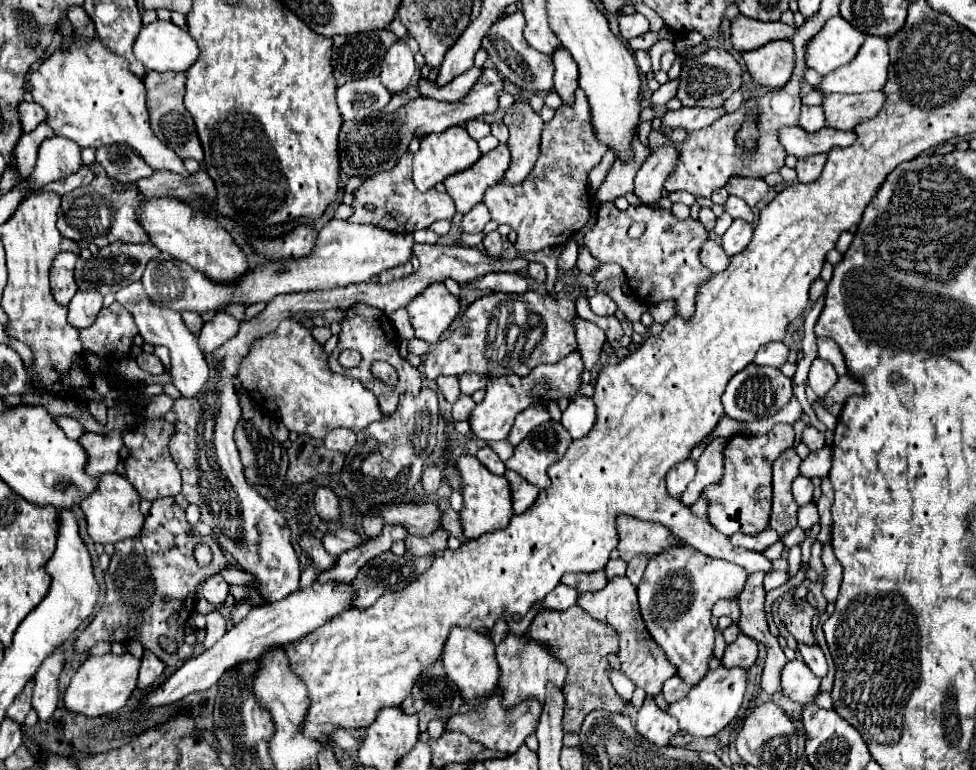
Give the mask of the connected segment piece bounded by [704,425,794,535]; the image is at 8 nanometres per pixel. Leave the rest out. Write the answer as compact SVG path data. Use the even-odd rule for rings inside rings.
M774 425L768 435L732 437L724 449L724 477L704 489L708 497L708 521L724 535L738 531L756 535L768 527L772 509L772 463L788 447L794 445L792 425Z

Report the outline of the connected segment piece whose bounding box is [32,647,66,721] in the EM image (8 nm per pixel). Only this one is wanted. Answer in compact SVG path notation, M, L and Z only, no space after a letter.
M58 647L44 659L40 671L34 675L34 693L32 707L36 709L40 721L48 721L58 707L58 677L64 667L64 649Z

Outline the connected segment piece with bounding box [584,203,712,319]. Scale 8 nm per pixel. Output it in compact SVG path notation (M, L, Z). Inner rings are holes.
M602 203L598 209L598 221L584 237L584 245L598 261L616 263L624 269L632 295L638 297L640 303L654 307L662 301L674 301L676 315L688 319L694 315L694 297L698 287L712 275L712 271L698 259L698 249L706 237L708 231L700 221L678 221L668 209L628 207L626 211L618 211L614 203ZM636 221L646 223L646 231L638 239L630 239L628 227Z

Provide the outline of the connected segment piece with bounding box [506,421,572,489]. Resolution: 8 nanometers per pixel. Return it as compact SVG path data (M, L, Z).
M548 421L532 429L526 439L514 447L512 459L506 467L520 473L532 485L544 489L548 485L546 469L556 463L572 443L572 437L562 427L562 423Z

